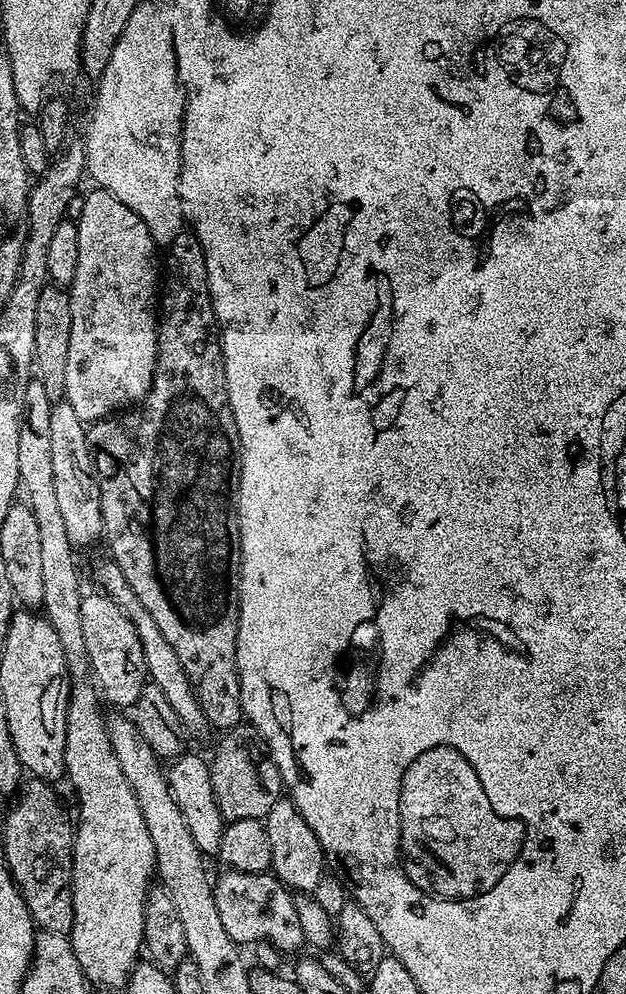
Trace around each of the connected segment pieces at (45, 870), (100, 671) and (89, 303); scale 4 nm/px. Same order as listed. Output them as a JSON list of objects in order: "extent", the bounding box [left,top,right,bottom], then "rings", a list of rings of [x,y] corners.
[{"extent":[4,778,74,937],"rings":[[[28,778],[21,783],[16,805],[4,820],[4,848],[12,881],[20,888],[32,923],[40,932],[71,937],[74,926],[72,901],[72,845],[74,820],[68,817],[60,796],[46,780]]]},{"extent":[82,591,149,710],"rings":[[[89,591],[82,602],[82,638],[86,638],[86,654],[103,699],[107,703],[109,700],[116,710],[128,710],[135,706],[144,685],[149,683],[146,654],[142,654],[142,642],[134,622],[126,618],[111,598],[96,592]]]},{"extent":[64,190,162,422],"rings":[[[95,190],[84,200],[80,208],[80,216],[75,217],[76,229],[78,230],[78,270],[74,270],[74,278],[70,285],[70,358],[66,362],[66,386],[64,387],[64,400],[74,406],[74,414],[85,422],[103,420],[129,406],[135,406],[143,400],[144,395],[152,389],[152,379],[156,373],[156,351],[158,350],[158,285],[162,280],[162,272],[156,269],[156,252],[158,245],[152,240],[150,230],[130,206],[118,202],[114,194],[103,190]]]}]

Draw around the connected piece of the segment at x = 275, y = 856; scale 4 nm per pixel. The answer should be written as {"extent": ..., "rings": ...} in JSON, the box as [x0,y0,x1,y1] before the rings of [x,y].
{"extent":[262,798,326,894],"rings":[[[282,798],[270,806],[262,821],[266,834],[270,838],[271,871],[285,887],[296,894],[315,893],[318,882],[326,874],[326,857],[314,830],[302,816],[298,806],[291,798]]]}

